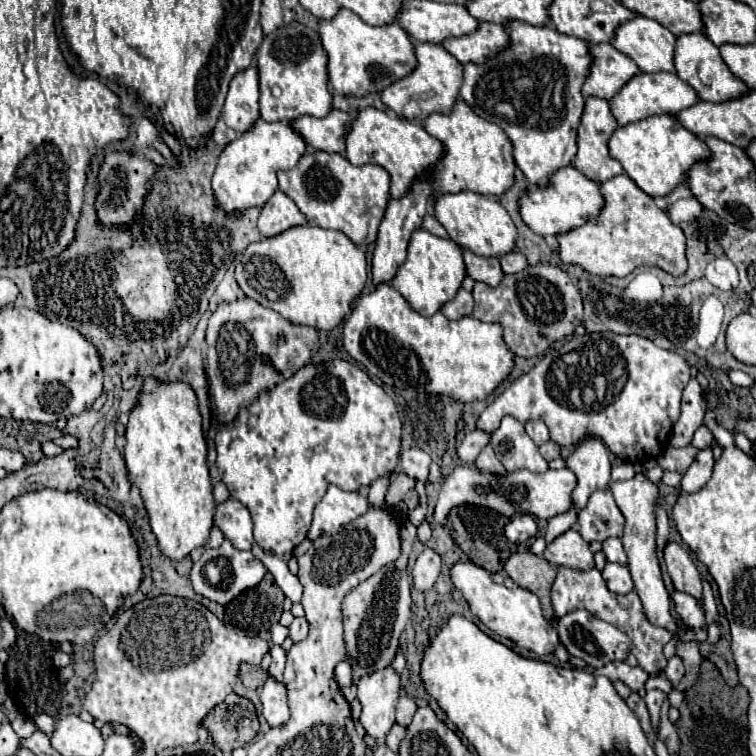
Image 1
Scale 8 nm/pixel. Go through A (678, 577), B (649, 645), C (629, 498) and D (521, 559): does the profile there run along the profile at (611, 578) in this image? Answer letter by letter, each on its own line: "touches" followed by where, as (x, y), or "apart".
A: apart
B: touches (610, 590)
C: touches (631, 576)
D: apart

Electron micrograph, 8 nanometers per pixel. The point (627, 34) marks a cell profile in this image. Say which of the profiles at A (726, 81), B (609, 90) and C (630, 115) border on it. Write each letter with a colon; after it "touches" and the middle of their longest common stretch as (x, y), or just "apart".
A: touches (673, 54)
B: touches (625, 55)
C: touches (656, 72)

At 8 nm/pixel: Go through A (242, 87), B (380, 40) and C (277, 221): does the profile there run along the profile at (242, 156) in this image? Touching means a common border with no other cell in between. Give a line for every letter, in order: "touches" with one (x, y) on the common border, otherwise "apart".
A: touches (249, 128)
B: apart
C: touches (269, 198)

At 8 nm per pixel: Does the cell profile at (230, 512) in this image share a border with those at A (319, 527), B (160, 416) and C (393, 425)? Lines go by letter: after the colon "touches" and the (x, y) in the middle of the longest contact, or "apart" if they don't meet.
A: apart
B: touches (214, 514)
C: touches (249, 515)

